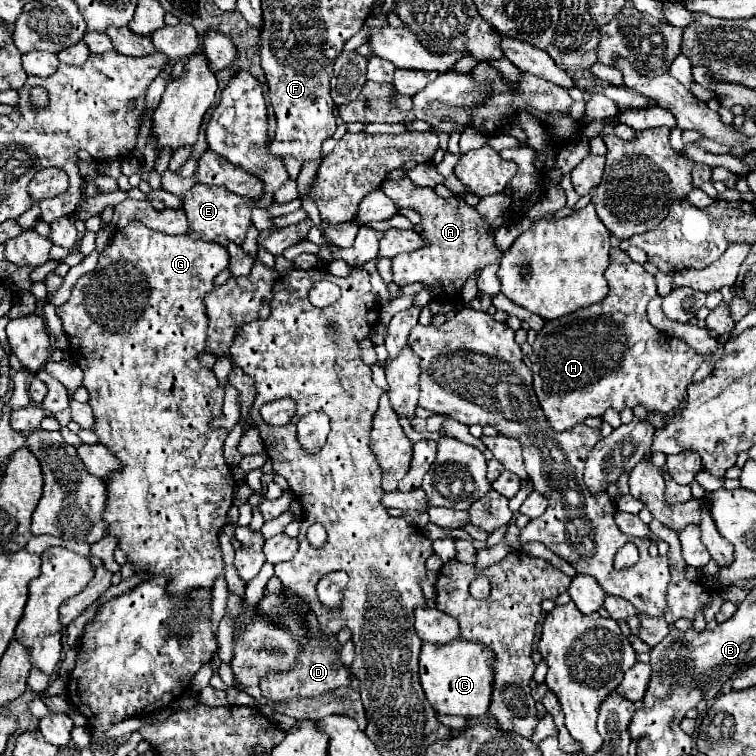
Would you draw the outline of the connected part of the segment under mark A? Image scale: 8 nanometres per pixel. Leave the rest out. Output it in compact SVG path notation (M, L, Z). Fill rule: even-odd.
M408 177L384 181L382 191L396 205L414 209L422 215L422 237L428 241L426 247L414 253L400 253L392 259L394 283L410 285L420 281L426 287L434 287L436 297L448 297L458 293L472 273L484 269L488 263L494 263L500 257L500 251L494 245L494 235L488 231L488 223L462 197L442 199L434 193L434 189L418 187Z

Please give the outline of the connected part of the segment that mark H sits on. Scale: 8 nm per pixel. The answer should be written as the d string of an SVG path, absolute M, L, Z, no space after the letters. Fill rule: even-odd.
M620 247L618 249L612 249L610 251L610 265L606 269L606 279L610 283L610 291L608 291L608 297L602 299L600 303L594 303L590 307L584 307L584 309L578 309L570 315L564 315L564 317L558 317L558 319L550 319L550 321L544 321L544 327L538 331L536 335L536 341L534 341L534 353L530 357L530 371L532 371L532 377L534 377L534 391L538 395L538 401L544 409L544 415L546 419L550 421L550 425L556 429L556 431L566 431L566 429L572 429L576 423L584 423L586 417L602 417L606 409L616 409L616 411L622 411L622 409L634 409L636 405L642 405L648 413L660 413L664 419L668 415L678 415L682 411L682 405L686 403L686 387L692 383L692 375L694 371L700 367L702 363L702 355L698 355L686 341L678 339L678 337L668 337L668 335L662 335L656 327L652 327L648 323L648 317L646 317L646 305L652 297L656 297L656 281L654 277L640 265L640 263L634 263L630 259L630 255L626 251L622 251Z

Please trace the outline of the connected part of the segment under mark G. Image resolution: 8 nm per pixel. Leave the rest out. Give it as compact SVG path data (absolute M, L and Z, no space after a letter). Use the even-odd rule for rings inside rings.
M130 223L126 229L118 229L114 237L110 239L108 247L100 253L98 265L92 273L82 275L76 285L72 287L70 299L56 309L58 317L62 319L62 327L68 335L70 349L74 351L72 357L84 371L84 387L90 393L90 407L96 417L96 429L94 433L100 437L100 441L122 461L124 469L120 473L114 473L108 477L108 505L104 511L104 521L110 525L108 535L118 537L118 547L128 555L128 561L134 563L134 569L146 569L146 577L152 575L164 575L170 579L170 593L182 593L190 587L212 587L214 579L224 575L224 561L220 553L218 533L226 525L228 509L232 507L232 497L236 489L234 475L230 473L230 467L226 465L222 457L222 447L228 431L224 429L210 429L208 423L222 413L222 399L224 391L220 389L216 375L200 363L200 355L206 351L206 329L208 329L208 317L204 307L204 295L214 289L214 277L228 267L228 253L222 245L204 241L204 239L192 239L190 235L166 235L160 231L146 229L142 223Z

